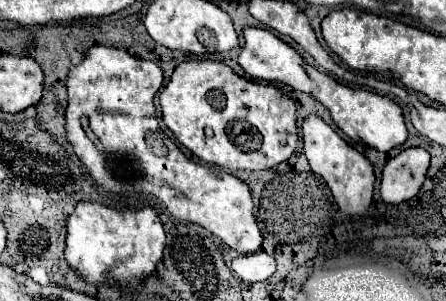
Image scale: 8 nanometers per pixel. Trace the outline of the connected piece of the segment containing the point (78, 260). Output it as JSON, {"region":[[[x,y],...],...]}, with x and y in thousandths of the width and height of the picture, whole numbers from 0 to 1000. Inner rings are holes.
{"region":[[[186,668],[150,728],[146,867],[200,947],[222,947],[222,934],[231,934],[231,907],[244,894],[253,894],[258,920],[285,940],[312,927],[312,914],[330,920],[348,907],[352,880],[365,867],[365,834],[370,761],[339,688],[307,708],[267,708],[258,694],[231,688],[226,674]],[[271,860],[289,867],[262,880]]]}

